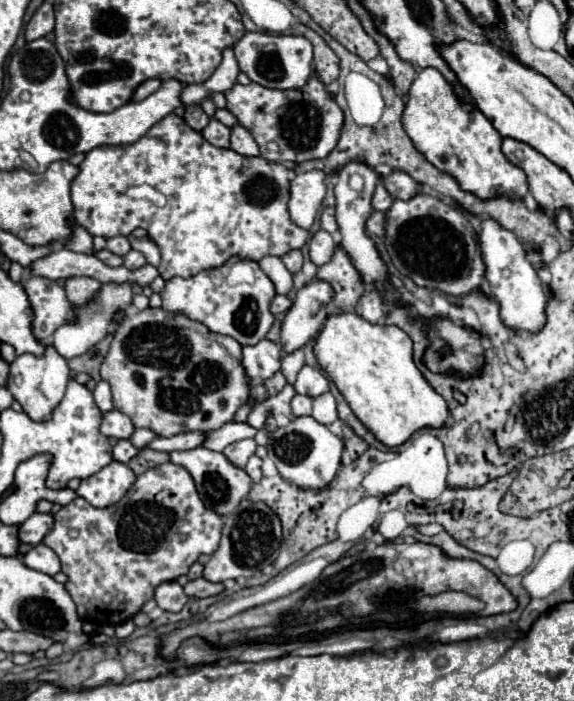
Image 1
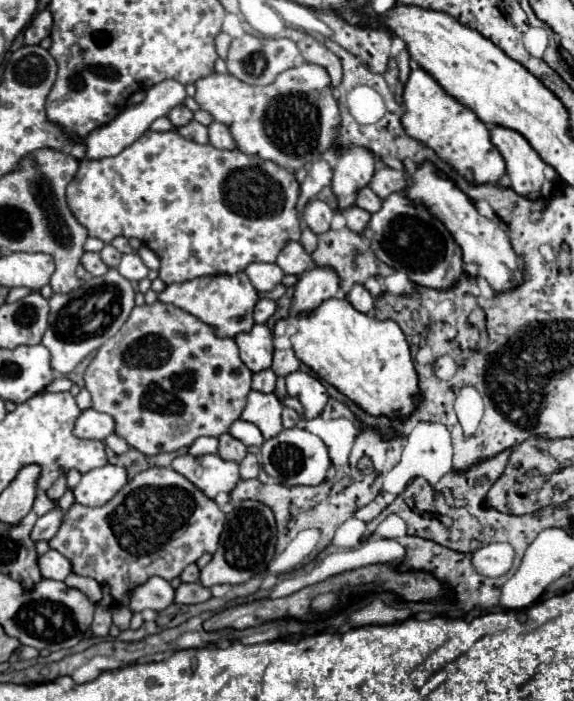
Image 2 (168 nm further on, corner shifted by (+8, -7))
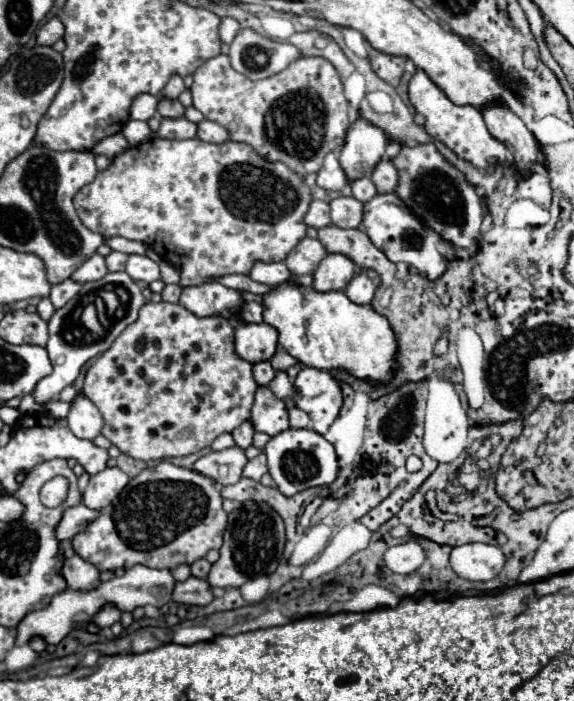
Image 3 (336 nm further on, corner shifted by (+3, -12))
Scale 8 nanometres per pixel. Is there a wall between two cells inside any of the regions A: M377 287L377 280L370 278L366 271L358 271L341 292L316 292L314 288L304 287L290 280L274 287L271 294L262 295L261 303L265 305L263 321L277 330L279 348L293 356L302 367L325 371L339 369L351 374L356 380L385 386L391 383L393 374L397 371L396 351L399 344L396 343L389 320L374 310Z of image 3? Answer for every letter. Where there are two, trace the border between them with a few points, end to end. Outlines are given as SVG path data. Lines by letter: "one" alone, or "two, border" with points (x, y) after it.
A: two, border (344, 290), (344, 293), (355, 303), (372, 305)

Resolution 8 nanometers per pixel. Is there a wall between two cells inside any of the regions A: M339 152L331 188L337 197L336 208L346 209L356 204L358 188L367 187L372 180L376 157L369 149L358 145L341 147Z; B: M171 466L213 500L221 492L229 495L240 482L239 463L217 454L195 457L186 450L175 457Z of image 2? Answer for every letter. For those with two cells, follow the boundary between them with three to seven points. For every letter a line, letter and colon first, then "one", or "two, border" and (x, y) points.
A: one
B: one

